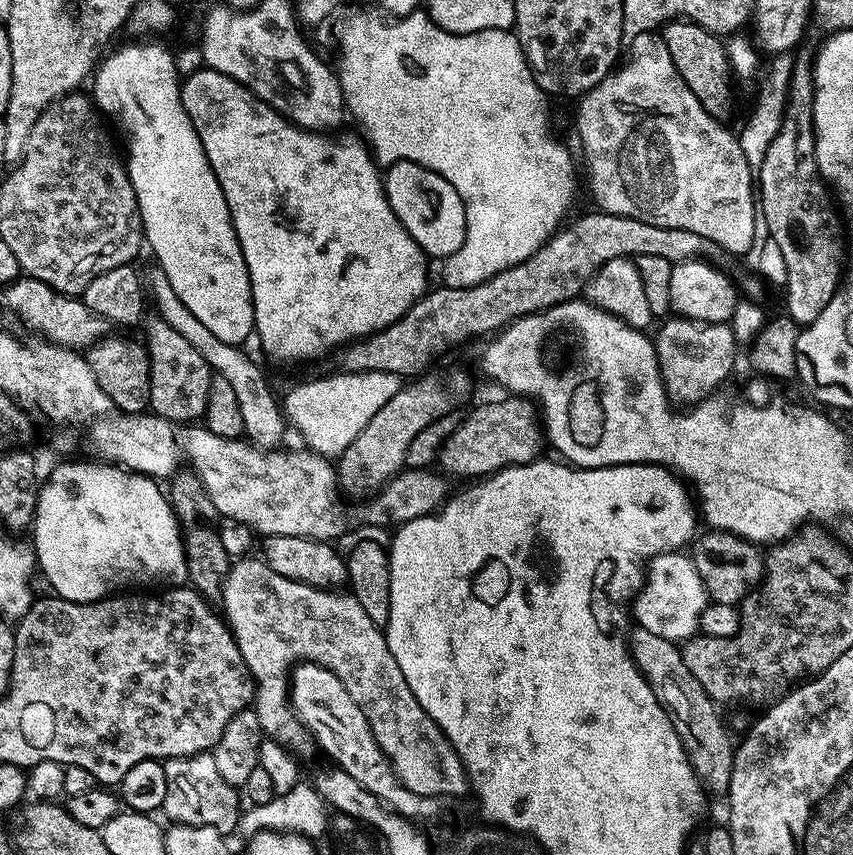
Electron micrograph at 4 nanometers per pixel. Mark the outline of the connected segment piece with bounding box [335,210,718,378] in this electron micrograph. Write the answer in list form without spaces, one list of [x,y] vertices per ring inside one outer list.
[[[591,210],[585,216],[580,216],[569,228],[561,227],[559,231],[548,237],[544,245],[532,256],[527,256],[522,262],[486,278],[486,282],[478,282],[467,286],[439,286],[425,291],[424,295],[412,303],[392,324],[386,325],[381,332],[371,332],[369,336],[359,337],[343,345],[335,353],[335,366],[343,372],[389,371],[401,378],[411,377],[421,370],[427,369],[428,364],[443,348],[458,344],[470,336],[480,336],[483,332],[496,334],[508,327],[513,320],[520,316],[529,316],[531,312],[540,312],[563,300],[579,297],[585,291],[589,278],[606,263],[619,256],[635,258],[637,256],[661,256],[671,264],[680,264],[684,260],[703,257],[704,252],[717,251],[718,245],[708,240],[694,230],[682,228],[667,228],[654,226],[650,222],[642,222],[638,218],[619,216],[599,210]]]

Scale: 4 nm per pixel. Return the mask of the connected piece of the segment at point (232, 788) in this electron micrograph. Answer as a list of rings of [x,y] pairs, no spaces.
[[[211,751],[196,756],[174,756],[163,761],[166,770],[166,802],[162,809],[169,821],[190,826],[213,827],[223,834],[236,832],[242,815],[242,796],[237,785],[226,782]]]

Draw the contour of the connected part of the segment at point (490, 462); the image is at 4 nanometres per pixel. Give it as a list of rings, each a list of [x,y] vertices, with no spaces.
[[[504,394],[501,400],[478,405],[465,420],[457,423],[440,446],[438,464],[449,477],[483,478],[509,464],[526,464],[537,459],[541,455],[540,440],[542,444],[542,424],[535,403],[519,394]]]

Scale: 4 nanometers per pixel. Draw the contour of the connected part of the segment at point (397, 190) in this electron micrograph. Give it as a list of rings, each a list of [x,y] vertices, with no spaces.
[[[396,160],[393,164],[387,165],[383,169],[382,179],[384,193],[390,202],[390,210],[394,210],[394,214],[398,214],[398,222],[402,222],[402,226],[406,226],[406,230],[414,238],[414,242],[418,242],[421,250],[432,258],[435,256],[440,256],[439,258],[455,257],[460,251],[466,234],[466,210],[458,190],[454,190],[454,186],[450,186],[450,182],[446,182],[446,178],[442,178],[442,174],[424,168],[413,160]]]

